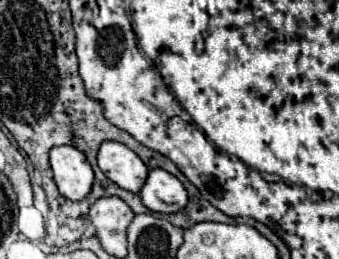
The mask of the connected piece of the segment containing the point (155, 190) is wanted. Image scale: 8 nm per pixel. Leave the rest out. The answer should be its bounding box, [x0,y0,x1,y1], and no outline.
[139,169,187,213]

